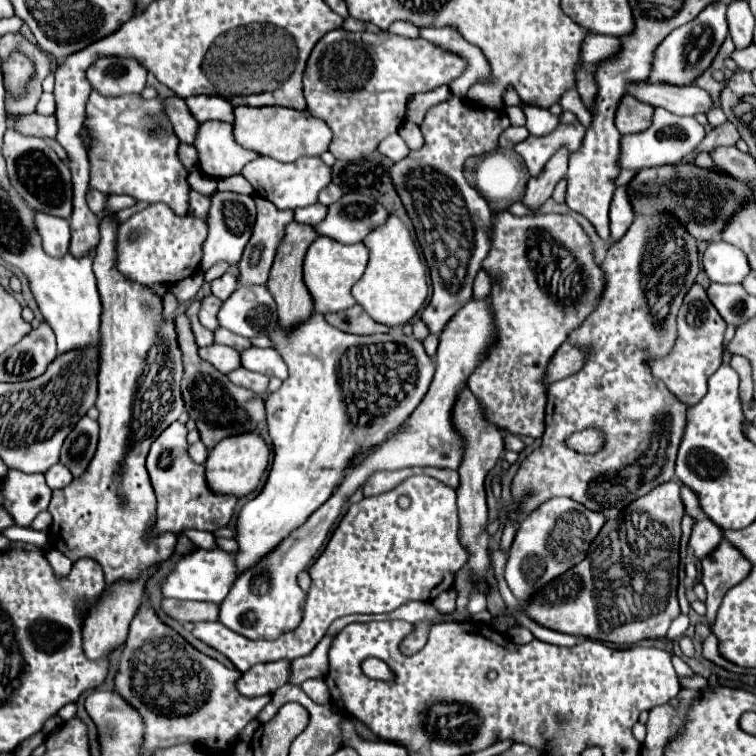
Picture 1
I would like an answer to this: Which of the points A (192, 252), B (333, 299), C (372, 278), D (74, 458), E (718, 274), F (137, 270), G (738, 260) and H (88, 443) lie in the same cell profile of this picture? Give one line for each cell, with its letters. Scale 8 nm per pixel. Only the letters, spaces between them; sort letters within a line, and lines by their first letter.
A F
B
C
D H
E G

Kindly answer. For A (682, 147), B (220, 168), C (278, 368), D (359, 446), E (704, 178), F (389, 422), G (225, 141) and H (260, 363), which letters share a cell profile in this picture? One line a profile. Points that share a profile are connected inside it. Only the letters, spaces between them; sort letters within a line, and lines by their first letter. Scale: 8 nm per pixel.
A
B G
C H
D F
E

